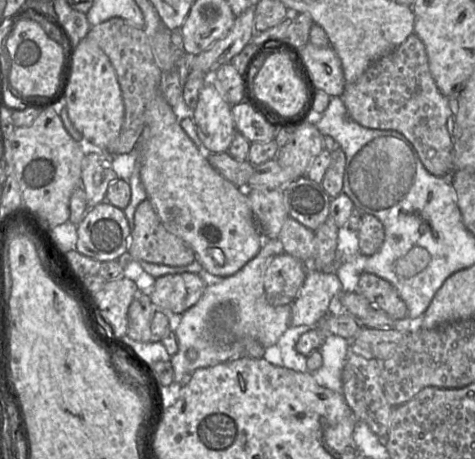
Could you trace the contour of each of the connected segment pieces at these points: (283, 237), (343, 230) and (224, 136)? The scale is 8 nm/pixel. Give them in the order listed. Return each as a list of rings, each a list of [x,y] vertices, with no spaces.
[[[288,217],[282,226],[278,239],[283,251],[302,261],[312,261],[315,256],[315,232]]]
[[[347,224],[338,228],[337,243],[337,265],[333,270],[342,284],[342,291],[356,292],[368,256],[360,252],[358,231],[351,230]]]
[[[207,82],[199,93],[198,102],[194,110],[191,112],[185,112],[190,113],[195,123],[198,137],[200,138],[202,143],[202,149],[207,154],[227,152],[234,137],[238,133],[235,127],[231,107],[232,105],[220,94],[219,90],[217,89],[217,87],[215,87],[213,82]]]

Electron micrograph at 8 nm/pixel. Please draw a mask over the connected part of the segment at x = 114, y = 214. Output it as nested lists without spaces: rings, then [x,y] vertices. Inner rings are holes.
[[[106,200],[88,209],[83,220],[77,225],[76,250],[100,262],[116,260],[127,255],[131,229],[122,209]]]

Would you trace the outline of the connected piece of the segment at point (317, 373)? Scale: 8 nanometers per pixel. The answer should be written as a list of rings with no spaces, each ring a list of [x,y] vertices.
[[[326,335],[324,343],[318,349],[323,363],[320,368],[310,372],[319,385],[343,393],[342,371],[349,352],[349,343],[349,340],[341,336]]]

